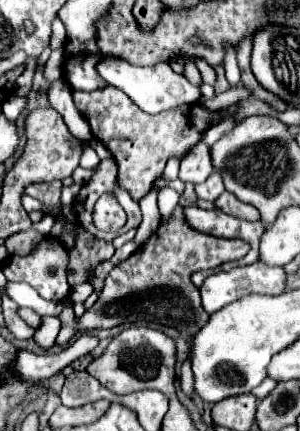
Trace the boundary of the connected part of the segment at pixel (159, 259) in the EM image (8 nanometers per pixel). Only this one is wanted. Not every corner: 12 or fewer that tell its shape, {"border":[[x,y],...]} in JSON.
{"border":[[176,206],[114,266],[76,328],[164,324],[194,336],[210,316],[190,276],[248,244],[194,232]]}

